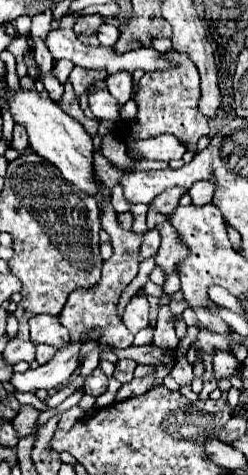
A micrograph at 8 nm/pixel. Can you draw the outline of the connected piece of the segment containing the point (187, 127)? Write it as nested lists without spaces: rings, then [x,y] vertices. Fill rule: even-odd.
[[[174,50],[168,52],[170,58],[178,58],[178,66],[174,70],[158,70],[154,74],[144,74],[138,82],[140,90],[136,96],[136,104],[140,106],[134,120],[118,126],[122,138],[154,138],[160,134],[174,134],[183,143],[196,144],[202,136],[210,132],[208,118],[198,110],[200,100],[200,76],[196,66],[184,56]]]

